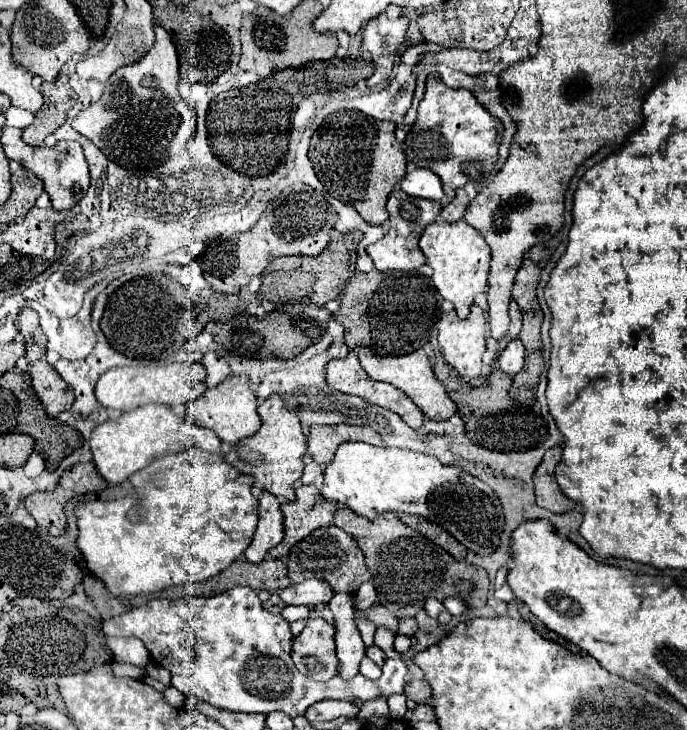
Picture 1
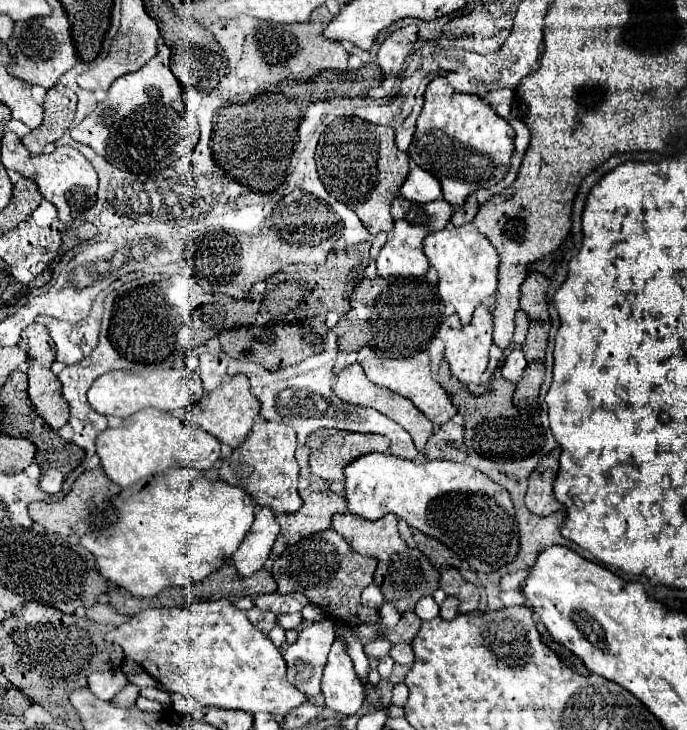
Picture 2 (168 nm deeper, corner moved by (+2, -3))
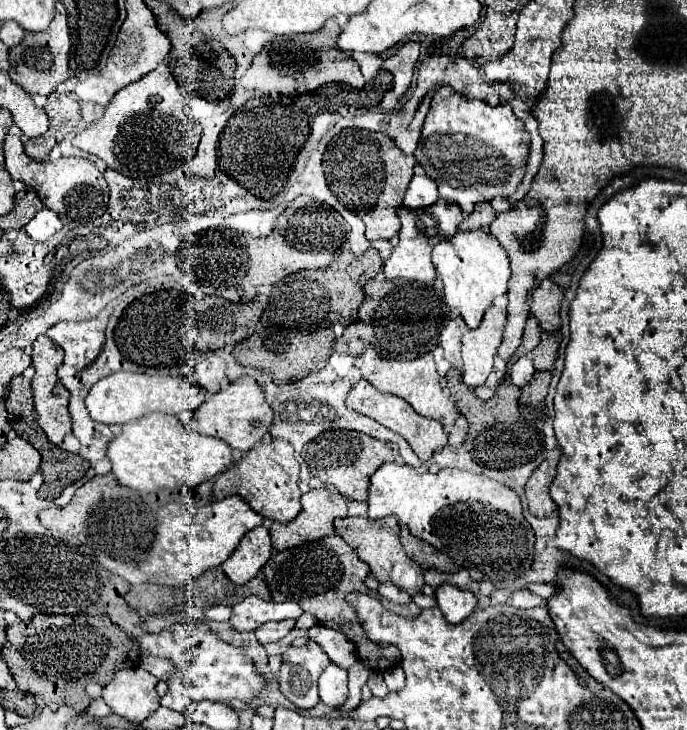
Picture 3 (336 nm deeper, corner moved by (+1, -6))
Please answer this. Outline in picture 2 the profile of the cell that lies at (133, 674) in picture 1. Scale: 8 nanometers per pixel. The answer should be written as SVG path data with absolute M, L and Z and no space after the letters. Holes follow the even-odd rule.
M106 670L106 672L94 672L88 678L88 688L102 700L112 700L124 686L128 684L128 678L122 670Z

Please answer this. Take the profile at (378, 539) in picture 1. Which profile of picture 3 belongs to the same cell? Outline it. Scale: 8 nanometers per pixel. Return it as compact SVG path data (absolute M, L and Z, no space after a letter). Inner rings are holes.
M347 517L347 519L337 519L335 521L335 531L345 539L345 543L359 555L361 561L365 561L371 567L371 575L379 581L379 583L395 583L397 587L401 587L403 591L407 591L409 595L415 595L421 591L421 587L425 585L423 581L423 573L421 567L415 565L415 561L411 561L401 543L399 543L399 525L395 517L385 517L381 521L373 521L373 519L361 519L361 517Z

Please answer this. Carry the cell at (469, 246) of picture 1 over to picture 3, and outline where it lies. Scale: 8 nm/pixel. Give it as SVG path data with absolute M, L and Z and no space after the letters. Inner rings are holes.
M487 229L459 231L453 239L441 241L433 249L433 265L445 285L445 303L451 309L459 309L471 329L479 327L493 299L507 293L507 281L511 277L509 257Z

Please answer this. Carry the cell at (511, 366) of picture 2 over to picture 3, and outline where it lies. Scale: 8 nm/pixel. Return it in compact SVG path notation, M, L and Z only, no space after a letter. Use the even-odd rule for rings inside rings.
M519 357L513 367L511 367L511 383L517 385L517 387L523 387L535 373L535 367L533 367L533 361L529 357Z

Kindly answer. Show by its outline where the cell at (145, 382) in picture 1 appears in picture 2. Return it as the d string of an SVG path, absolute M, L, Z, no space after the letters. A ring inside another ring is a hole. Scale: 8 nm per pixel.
M168 368L168 370L112 370L94 380L88 390L88 402L98 414L112 414L118 418L126 418L142 408L158 408L164 412L172 412L176 408L190 408L204 394L202 380L196 372L188 368Z

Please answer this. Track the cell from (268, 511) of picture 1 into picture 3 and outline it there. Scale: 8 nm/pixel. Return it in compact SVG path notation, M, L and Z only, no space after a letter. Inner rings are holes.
M265 525L249 531L231 557L221 565L223 573L237 585L253 579L271 557L271 537Z

